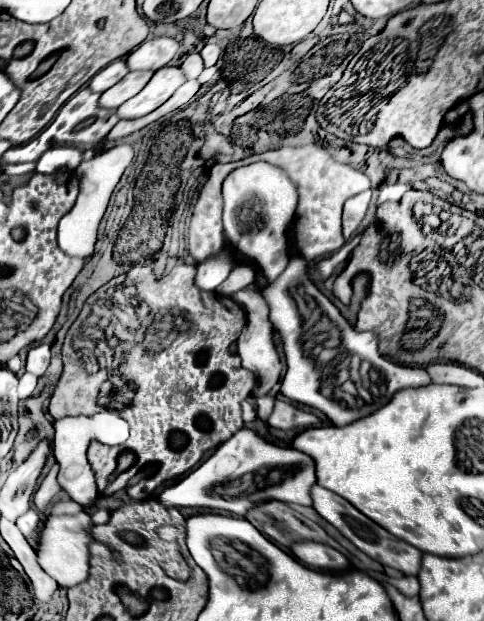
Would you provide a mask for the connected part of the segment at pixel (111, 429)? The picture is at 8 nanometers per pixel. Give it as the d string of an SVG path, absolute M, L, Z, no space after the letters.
M103 410L103 412L99 412L97 416L91 416L91 418L85 418L85 416L79 416L79 418L67 416L63 420L55 420L53 424L55 424L55 440L53 440L55 460L61 466L57 480L59 480L61 488L73 500L77 500L79 504L93 504L95 496L97 496L97 486L95 486L93 470L91 470L91 466L87 462L89 442L95 438L95 440L109 446L124 444L125 440L129 438L129 424L112 410Z

